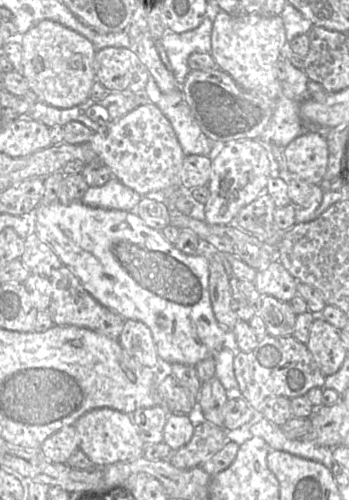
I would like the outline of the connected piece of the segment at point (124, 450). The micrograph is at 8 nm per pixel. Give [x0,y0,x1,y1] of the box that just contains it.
[74,407,145,467]

